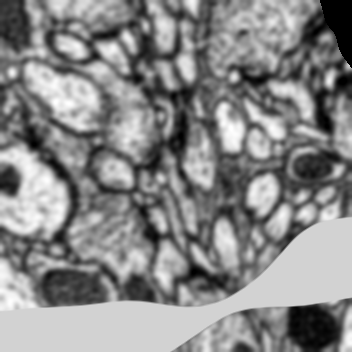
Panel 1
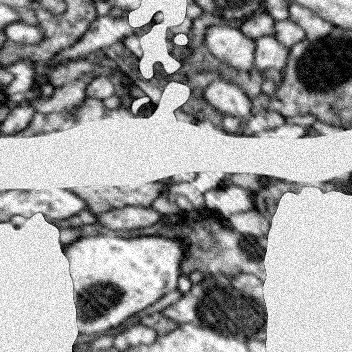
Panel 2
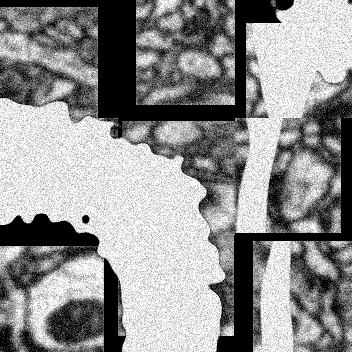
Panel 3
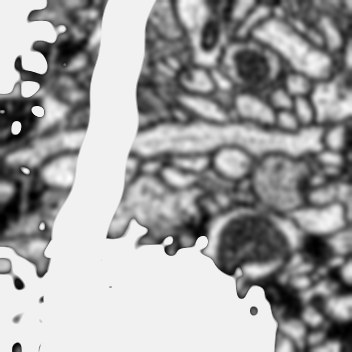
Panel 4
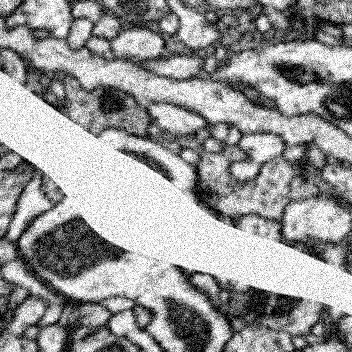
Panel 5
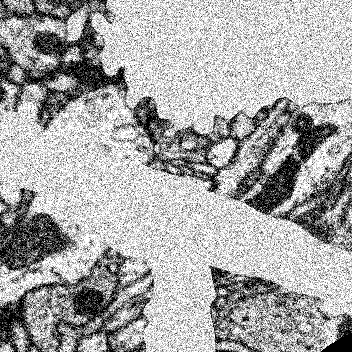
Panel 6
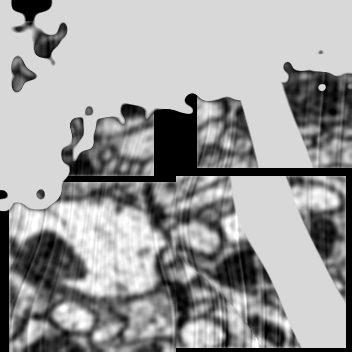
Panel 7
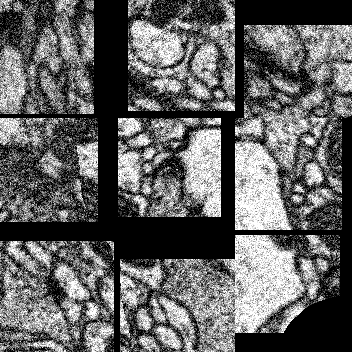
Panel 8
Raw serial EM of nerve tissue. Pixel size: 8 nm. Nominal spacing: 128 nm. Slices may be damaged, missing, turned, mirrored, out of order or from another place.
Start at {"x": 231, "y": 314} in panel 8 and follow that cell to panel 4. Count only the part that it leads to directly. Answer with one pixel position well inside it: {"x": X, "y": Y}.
{"x": 280, "y": 185}

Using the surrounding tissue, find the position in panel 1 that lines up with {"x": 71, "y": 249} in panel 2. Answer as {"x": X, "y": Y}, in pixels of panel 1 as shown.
{"x": 37, "y": 143}

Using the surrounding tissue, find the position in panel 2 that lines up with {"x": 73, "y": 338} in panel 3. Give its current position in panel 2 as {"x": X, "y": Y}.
{"x": 106, "y": 312}

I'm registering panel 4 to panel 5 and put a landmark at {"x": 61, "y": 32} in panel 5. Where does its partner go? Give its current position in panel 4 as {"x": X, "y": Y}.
{"x": 325, "y": 113}

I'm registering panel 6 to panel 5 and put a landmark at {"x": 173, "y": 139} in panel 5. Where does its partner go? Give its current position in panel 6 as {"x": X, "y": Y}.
{"x": 115, "y": 257}

